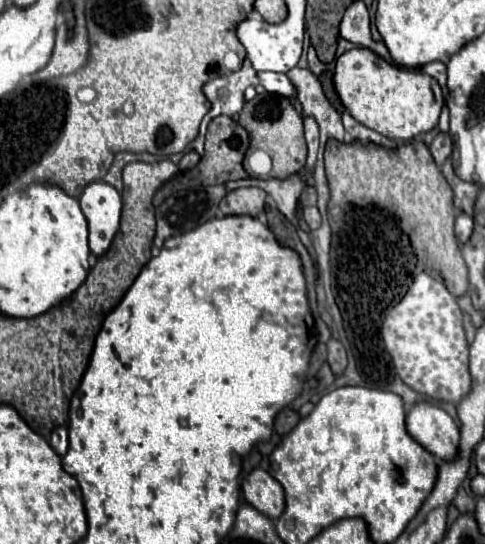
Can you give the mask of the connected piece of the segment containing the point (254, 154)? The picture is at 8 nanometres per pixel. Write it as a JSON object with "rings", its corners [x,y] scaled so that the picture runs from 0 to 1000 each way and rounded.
{"rings":[[[561,171],[528,175],[520,186],[503,189],[491,226],[515,244],[515,270],[501,296],[501,307],[515,325],[590,329],[631,307],[627,226],[594,182]]]}

